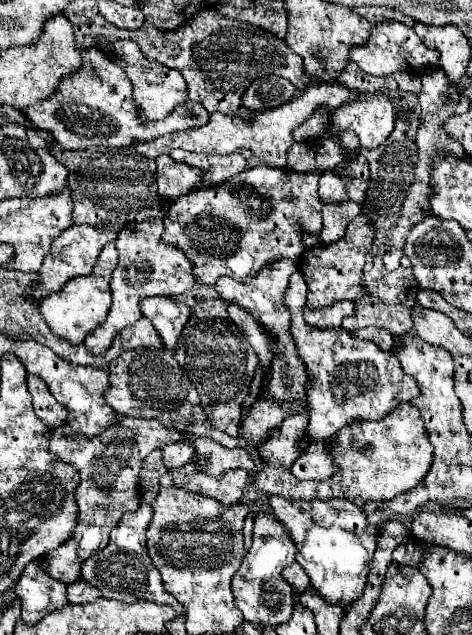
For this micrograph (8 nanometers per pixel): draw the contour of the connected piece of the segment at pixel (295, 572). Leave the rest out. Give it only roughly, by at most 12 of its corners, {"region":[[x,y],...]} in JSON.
{"region":[[292,563],[282,571],[284,577],[300,593],[310,587],[306,571]]}

